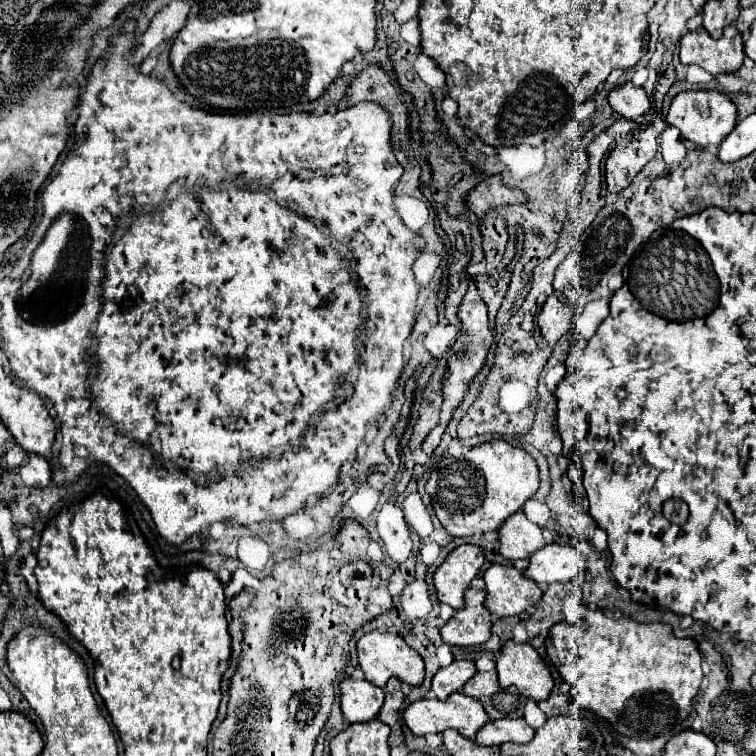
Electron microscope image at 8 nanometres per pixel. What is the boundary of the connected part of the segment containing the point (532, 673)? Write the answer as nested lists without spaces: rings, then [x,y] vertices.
[[[508,640],[498,654],[496,670],[504,688],[516,686],[520,694],[534,702],[546,700],[554,688],[550,670],[530,644],[516,644],[514,640]]]

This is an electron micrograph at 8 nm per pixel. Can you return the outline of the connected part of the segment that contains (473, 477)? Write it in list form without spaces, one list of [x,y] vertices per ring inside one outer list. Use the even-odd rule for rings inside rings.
[[[492,440],[476,446],[460,458],[444,458],[432,470],[426,492],[432,498],[434,512],[450,536],[472,536],[498,530],[508,516],[522,510],[524,502],[540,486],[536,460],[522,448],[504,440]]]

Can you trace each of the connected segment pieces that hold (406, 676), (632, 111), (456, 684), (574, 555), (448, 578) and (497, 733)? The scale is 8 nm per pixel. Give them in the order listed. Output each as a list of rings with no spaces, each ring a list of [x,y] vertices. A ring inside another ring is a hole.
[[[368,632],[358,640],[358,660],[360,660],[360,668],[364,672],[364,676],[384,688],[388,678],[396,676],[398,680],[410,684],[410,686],[420,686],[424,680],[424,662],[420,658],[420,654],[416,650],[412,650],[402,636],[398,634],[382,634],[382,632]]]
[[[626,82],[614,88],[608,94],[608,102],[614,112],[618,112],[622,118],[628,118],[628,120],[642,116],[650,108],[650,98],[646,90],[634,86],[632,82]]]
[[[454,660],[450,666],[440,668],[432,678],[432,692],[436,698],[446,700],[450,694],[462,690],[462,686],[476,674],[476,666],[470,660]]]
[[[548,544],[530,556],[530,566],[524,574],[538,584],[570,582],[586,572],[586,560],[574,546]]]
[[[464,544],[454,548],[434,572],[438,600],[456,610],[464,606],[464,592],[484,564],[484,552],[478,546]]]
[[[500,718],[500,720],[490,720],[486,722],[478,734],[476,734],[476,744],[480,746],[500,746],[504,742],[514,742],[514,744],[526,744],[534,738],[534,730],[526,724],[524,718]]]

